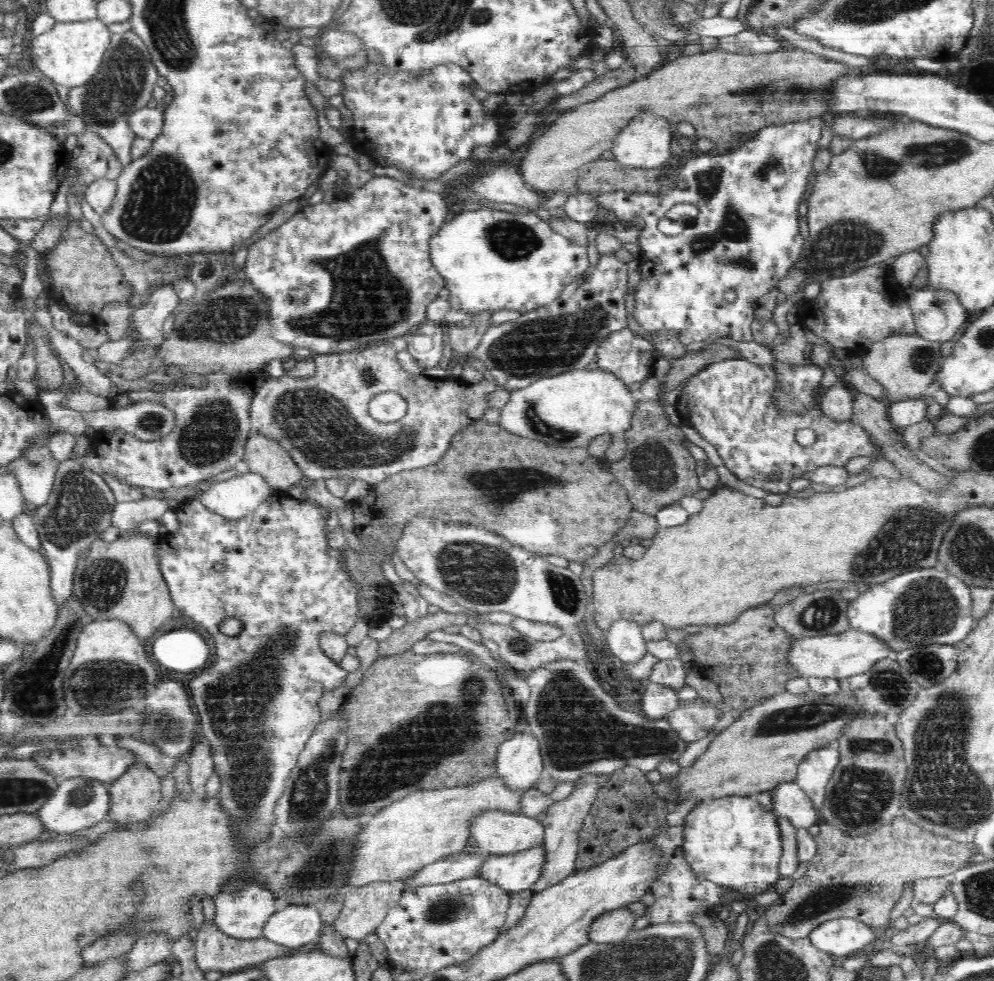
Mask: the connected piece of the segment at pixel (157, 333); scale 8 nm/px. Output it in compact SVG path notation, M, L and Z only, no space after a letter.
M172 285L158 286L152 292L148 304L131 314L131 332L134 333L137 340L154 340L160 345L164 340L162 325L179 302L180 298Z

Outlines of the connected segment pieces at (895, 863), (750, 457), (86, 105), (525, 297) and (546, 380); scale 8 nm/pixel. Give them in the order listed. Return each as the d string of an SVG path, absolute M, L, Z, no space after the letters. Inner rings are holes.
M902 814L896 815L888 824L860 836L852 836L823 822L814 837L816 856L808 861L806 873L794 881L786 894L782 894L764 908L764 919L770 933L786 936L792 940L807 938L820 924L836 918L854 918L868 927L882 930L889 925L890 914L900 900L904 885L922 878L950 877L954 871L970 865L970 858L977 854L973 842L960 844L946 836L936 836L912 824Z
M742 356L730 358L711 365L693 374L682 388L677 403L678 422L685 423L694 429L708 444L718 452L718 456L726 468L742 482L762 488L769 493L784 494L790 489L790 482L802 478L808 472L814 472L820 466L846 466L852 458L877 458L877 447L868 432L854 420L836 422L822 413L821 406L817 406L804 415L782 413L776 407L777 372L772 366L758 365L748 362ZM809 428L816 433L817 440L812 446L802 447L796 442L796 433ZM772 476L778 476L774 480Z
M134 32L112 33L110 48L104 54L96 76L85 85L72 87L68 93L69 112L83 120L88 131L99 134L126 166L131 158L131 148L137 137L130 127L130 116L152 100L152 91L158 77L144 41Z
M480 208L480 210L476 210L476 212L462 212L462 214L458 214L458 216L451 221L446 221L440 227L440 230L432 235L432 238L429 240L429 249L433 267L445 280L445 287L449 292L449 297L447 299L449 300L451 308L468 312L473 315L482 312L504 310L504 308L506 308L506 310L517 310L520 313L527 313L539 309L541 306L550 304L552 300L556 300L564 290L564 287L574 279L578 278L581 274L584 274L590 266L588 255L586 254L586 247L574 244L569 238L554 232L546 221L540 219L538 215L535 215L531 211L527 215L524 211L519 214L512 214L506 211L490 210L490 208Z
M580 369L536 379L536 382L521 389L511 391L510 401L500 410L499 426L504 431L522 438L556 444L557 447L585 447L597 436L626 431L632 424L632 412L638 400L632 397L629 384L624 384L611 372L600 369Z

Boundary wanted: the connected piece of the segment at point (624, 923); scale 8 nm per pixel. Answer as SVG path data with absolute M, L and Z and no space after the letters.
M627 906L604 912L588 928L588 939L598 944L619 942L634 930L636 920L636 914Z

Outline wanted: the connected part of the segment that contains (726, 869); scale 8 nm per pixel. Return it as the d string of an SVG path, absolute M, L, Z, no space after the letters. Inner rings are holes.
M732 795L702 800L686 815L683 829L682 849L692 872L716 885L759 895L768 892L782 878L779 864L783 850L778 817L754 797Z

